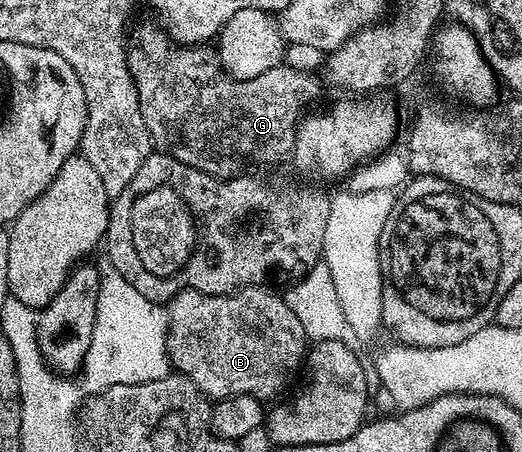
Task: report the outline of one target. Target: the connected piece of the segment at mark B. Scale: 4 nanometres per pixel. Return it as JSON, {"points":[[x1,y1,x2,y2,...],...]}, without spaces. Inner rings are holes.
{"points":[[253,286,250,288,238,288,235,292,227,292,221,296,214,294,206,294,198,291,197,288,184,288,177,296,172,297,166,305,168,314,168,358,171,367,175,369,179,375,190,378,190,382,194,382,194,386,198,386,198,390,202,390,202,394,213,402,229,400,231,396,256,396,261,402,275,401,280,391,287,386,292,380,292,375,301,371,302,365,306,359,306,337,302,330,302,322,298,322,298,318,294,314,294,310,290,310,287,299,283,295,280,296,279,291,273,290,268,286]]}

